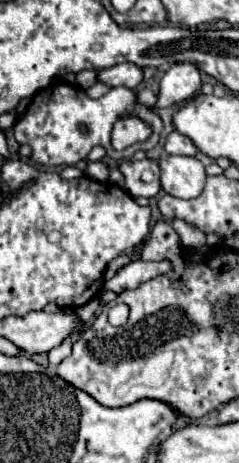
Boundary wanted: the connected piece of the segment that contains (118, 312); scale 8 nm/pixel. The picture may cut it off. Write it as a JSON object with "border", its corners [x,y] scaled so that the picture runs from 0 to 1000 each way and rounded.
{"border":[[[490,657],[460,667],[452,678],[452,693],[464,702],[498,706],[531,695],[540,683],[540,665],[527,657]]]}

